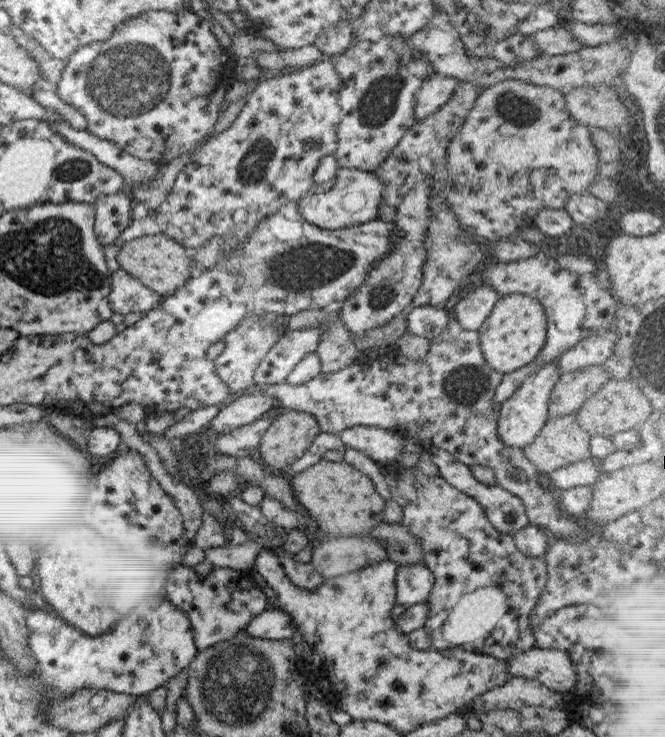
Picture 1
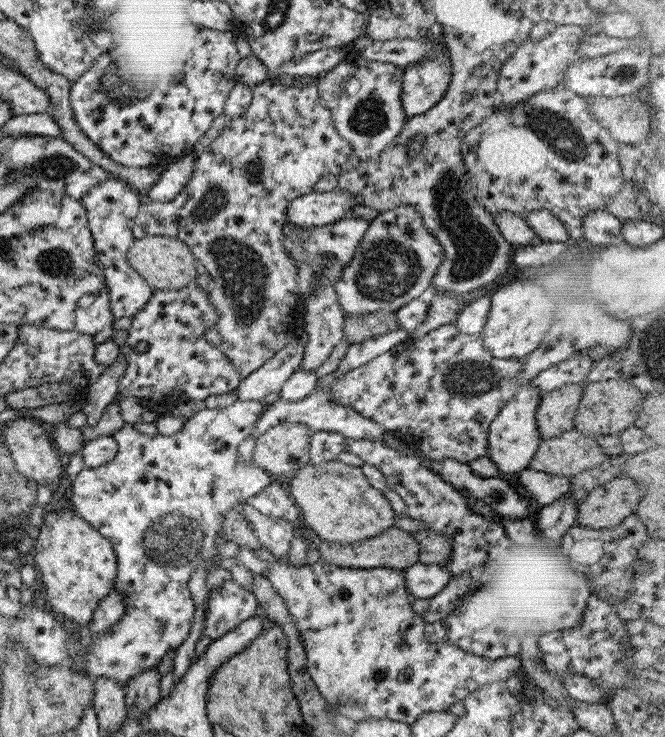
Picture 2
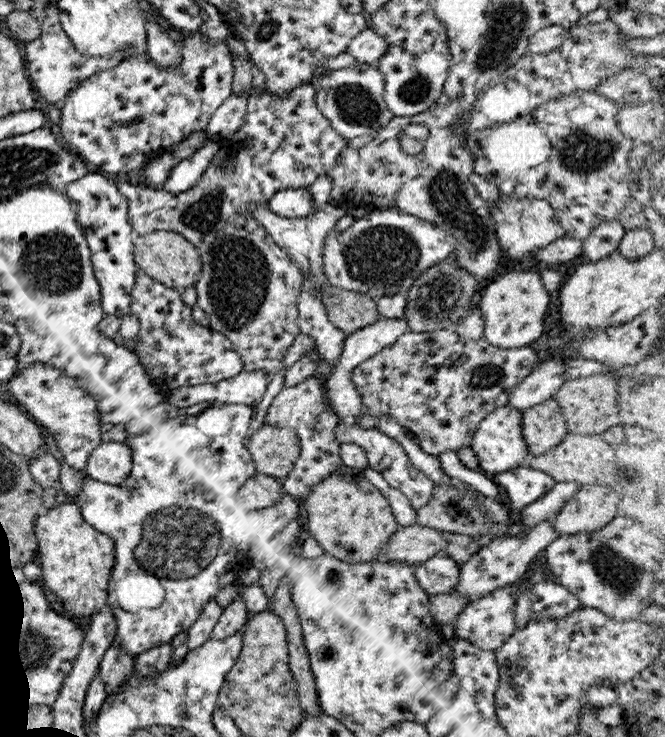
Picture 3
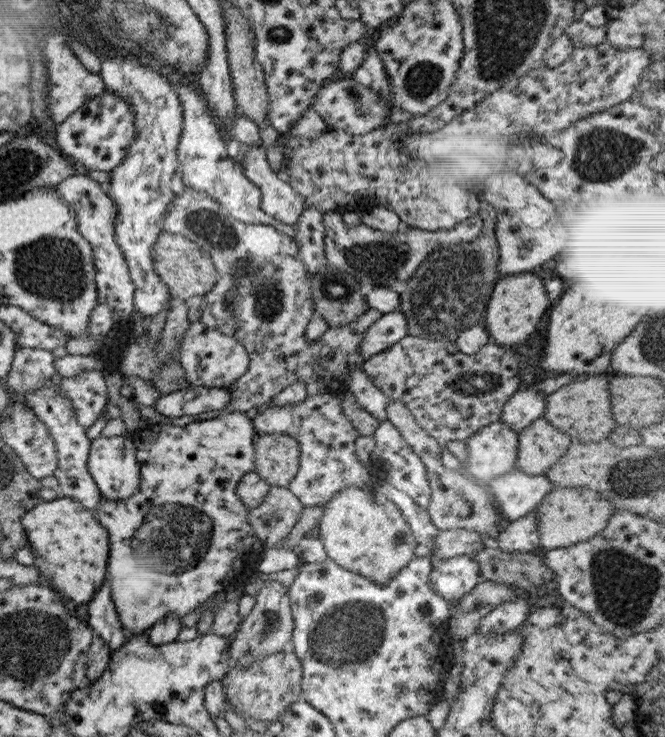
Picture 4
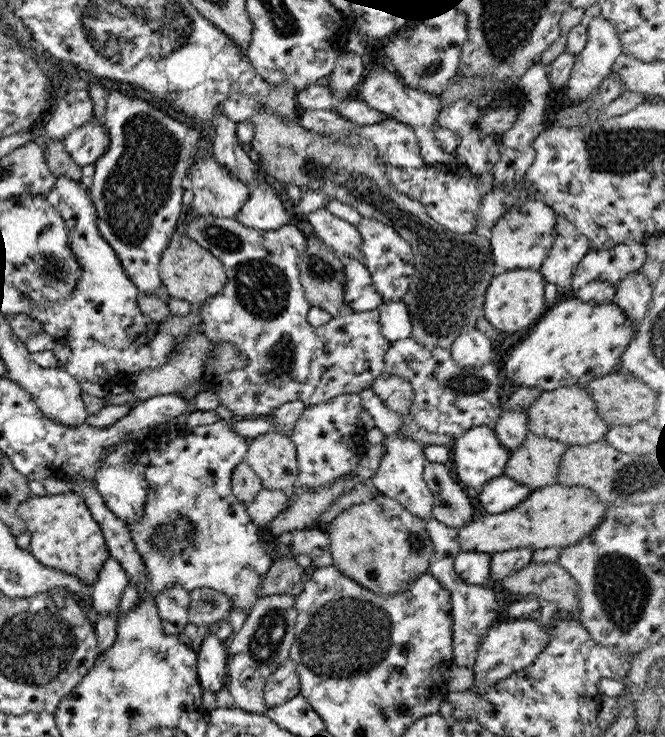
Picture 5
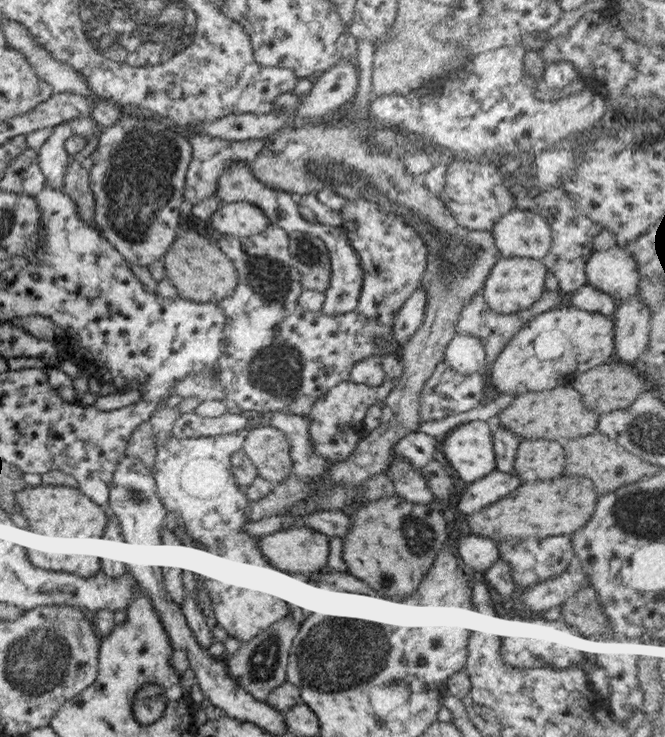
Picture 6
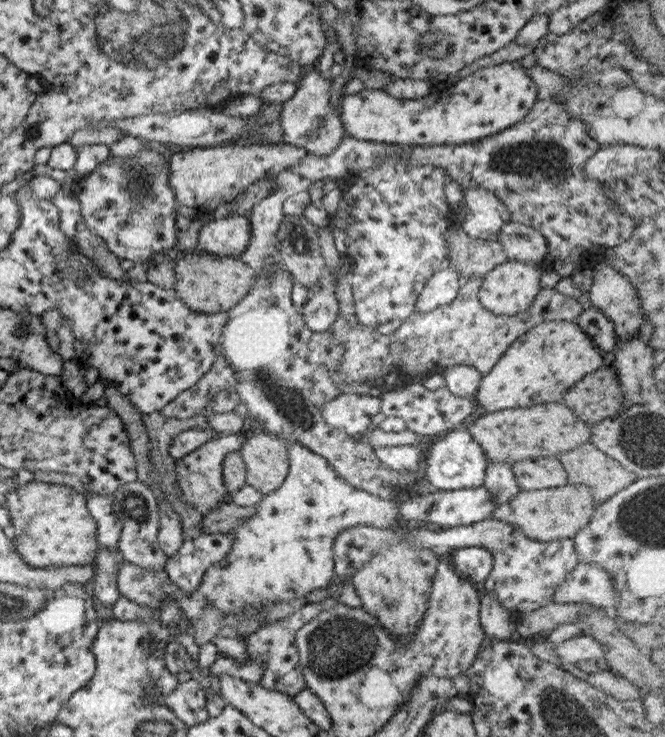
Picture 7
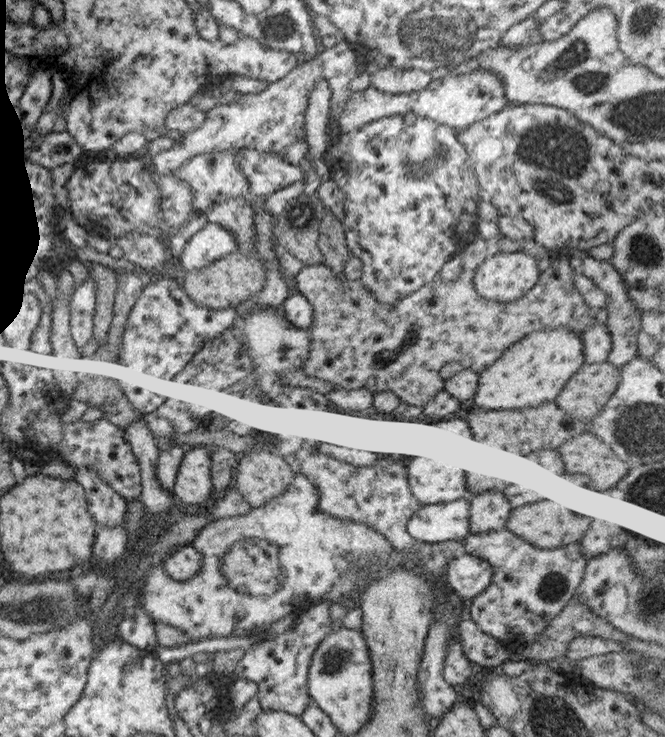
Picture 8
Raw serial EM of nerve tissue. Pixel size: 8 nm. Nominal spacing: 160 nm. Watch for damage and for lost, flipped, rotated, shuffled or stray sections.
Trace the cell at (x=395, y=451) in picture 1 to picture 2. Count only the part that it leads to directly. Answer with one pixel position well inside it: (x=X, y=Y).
(x=319, y=411)

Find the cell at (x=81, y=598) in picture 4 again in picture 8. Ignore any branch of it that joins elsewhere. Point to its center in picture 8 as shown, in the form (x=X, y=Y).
(x=44, y=526)

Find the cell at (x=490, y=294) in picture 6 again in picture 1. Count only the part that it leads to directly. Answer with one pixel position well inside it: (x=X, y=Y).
(x=514, y=335)

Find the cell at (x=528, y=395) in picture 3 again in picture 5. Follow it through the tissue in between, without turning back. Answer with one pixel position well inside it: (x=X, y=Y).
(x=511, y=428)

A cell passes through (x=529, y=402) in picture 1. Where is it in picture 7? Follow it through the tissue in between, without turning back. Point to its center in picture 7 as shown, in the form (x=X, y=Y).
(x=455, y=462)

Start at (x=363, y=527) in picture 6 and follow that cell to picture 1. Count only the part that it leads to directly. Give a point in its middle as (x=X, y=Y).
(x=342, y=501)

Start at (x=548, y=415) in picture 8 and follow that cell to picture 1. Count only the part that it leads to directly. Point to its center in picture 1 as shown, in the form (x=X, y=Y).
(x=619, y=406)

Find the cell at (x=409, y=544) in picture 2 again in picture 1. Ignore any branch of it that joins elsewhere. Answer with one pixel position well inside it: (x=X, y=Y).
(x=332, y=559)

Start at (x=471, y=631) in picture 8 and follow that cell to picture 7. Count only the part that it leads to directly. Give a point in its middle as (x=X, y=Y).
(x=498, y=625)

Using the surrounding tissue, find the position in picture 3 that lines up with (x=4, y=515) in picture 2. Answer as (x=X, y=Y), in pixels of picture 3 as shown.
(x=8, y=519)

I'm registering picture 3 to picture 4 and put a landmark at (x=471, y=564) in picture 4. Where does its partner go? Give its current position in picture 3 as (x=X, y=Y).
(x=467, y=560)

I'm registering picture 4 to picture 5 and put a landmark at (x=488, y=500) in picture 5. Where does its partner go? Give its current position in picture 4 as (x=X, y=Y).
(x=488, y=500)

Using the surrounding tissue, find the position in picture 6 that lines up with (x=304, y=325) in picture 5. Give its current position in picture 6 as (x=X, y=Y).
(x=305, y=319)

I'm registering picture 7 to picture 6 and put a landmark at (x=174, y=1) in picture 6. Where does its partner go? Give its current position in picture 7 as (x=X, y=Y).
(x=173, y=6)

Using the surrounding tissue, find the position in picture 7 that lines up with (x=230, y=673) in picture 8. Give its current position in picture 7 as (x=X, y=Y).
(x=233, y=662)

